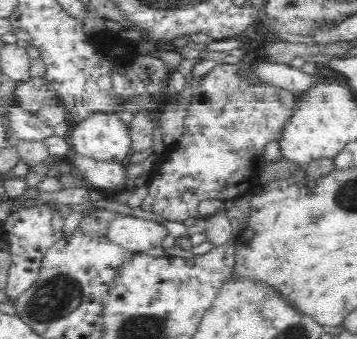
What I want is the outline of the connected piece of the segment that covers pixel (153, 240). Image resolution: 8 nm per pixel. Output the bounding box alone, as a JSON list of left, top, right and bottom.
[106,216,170,252]

